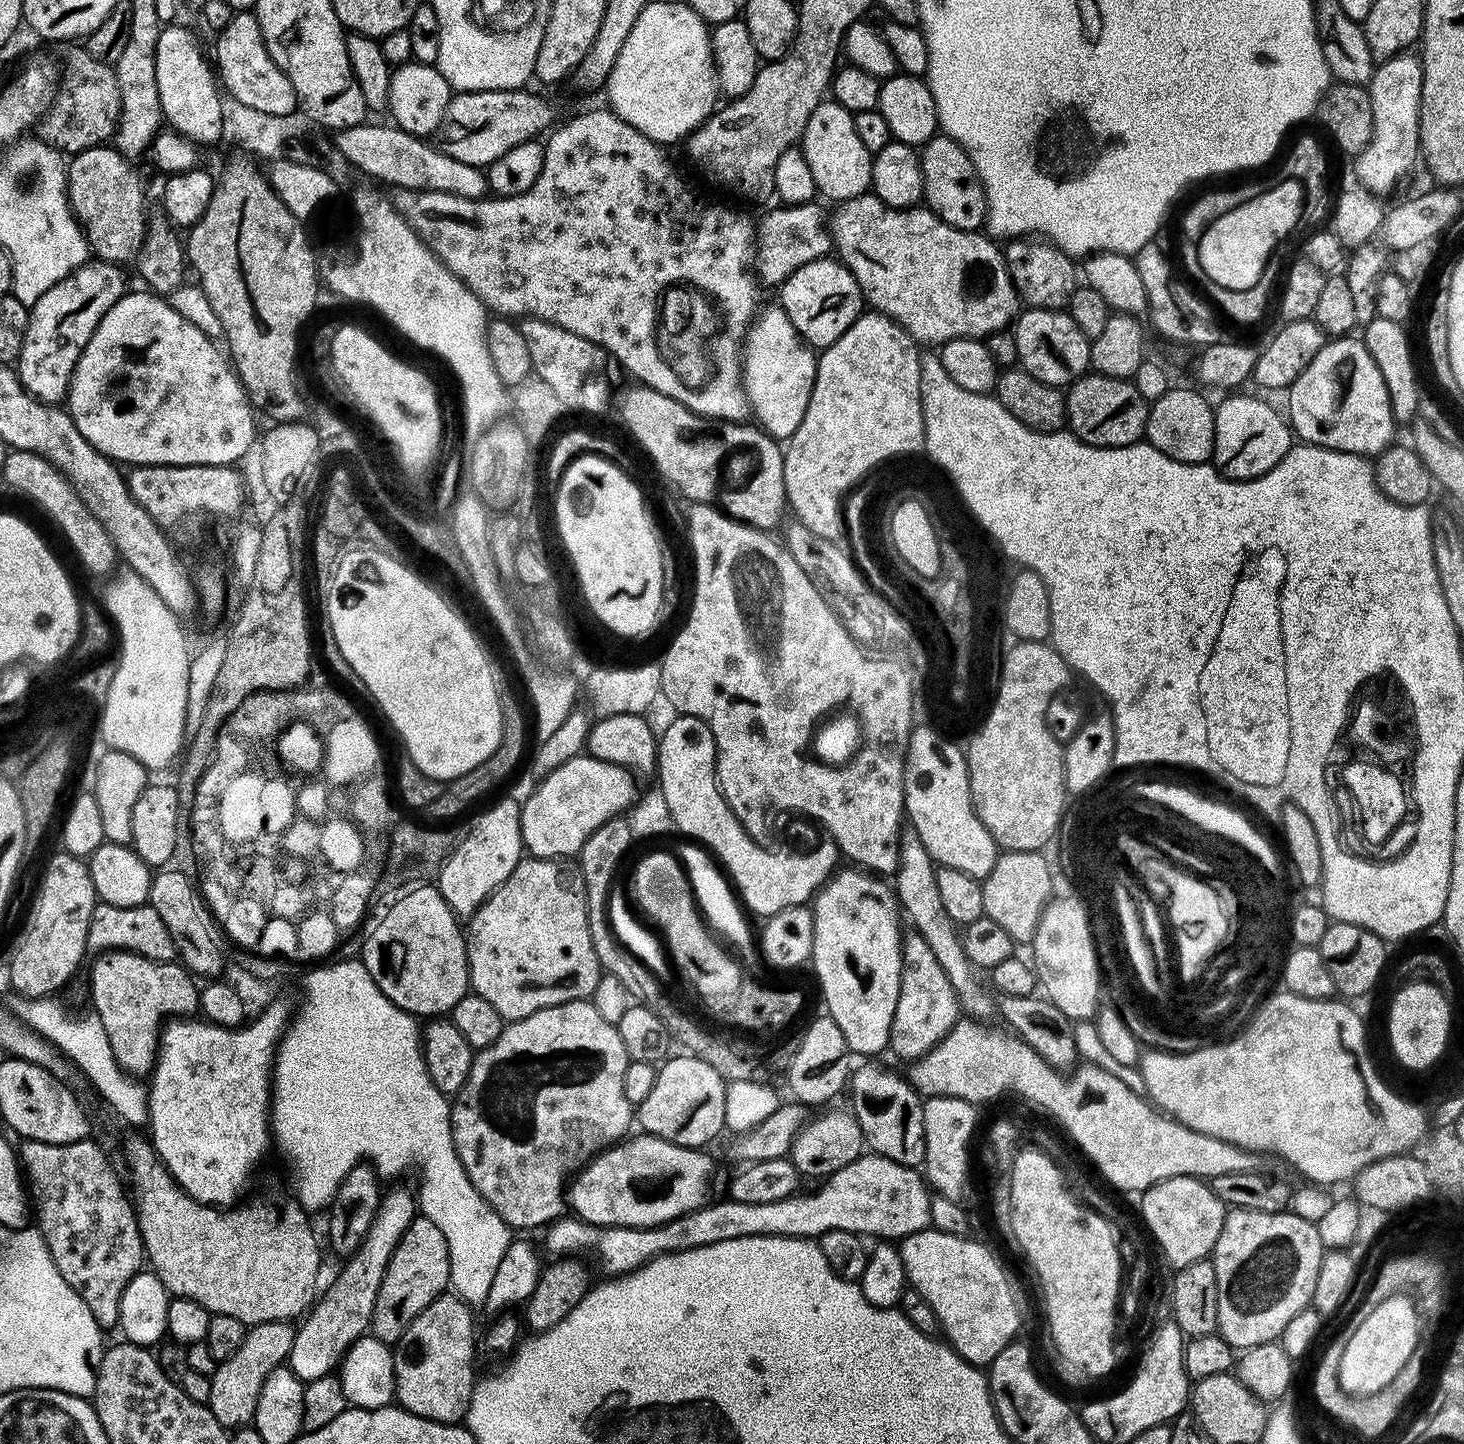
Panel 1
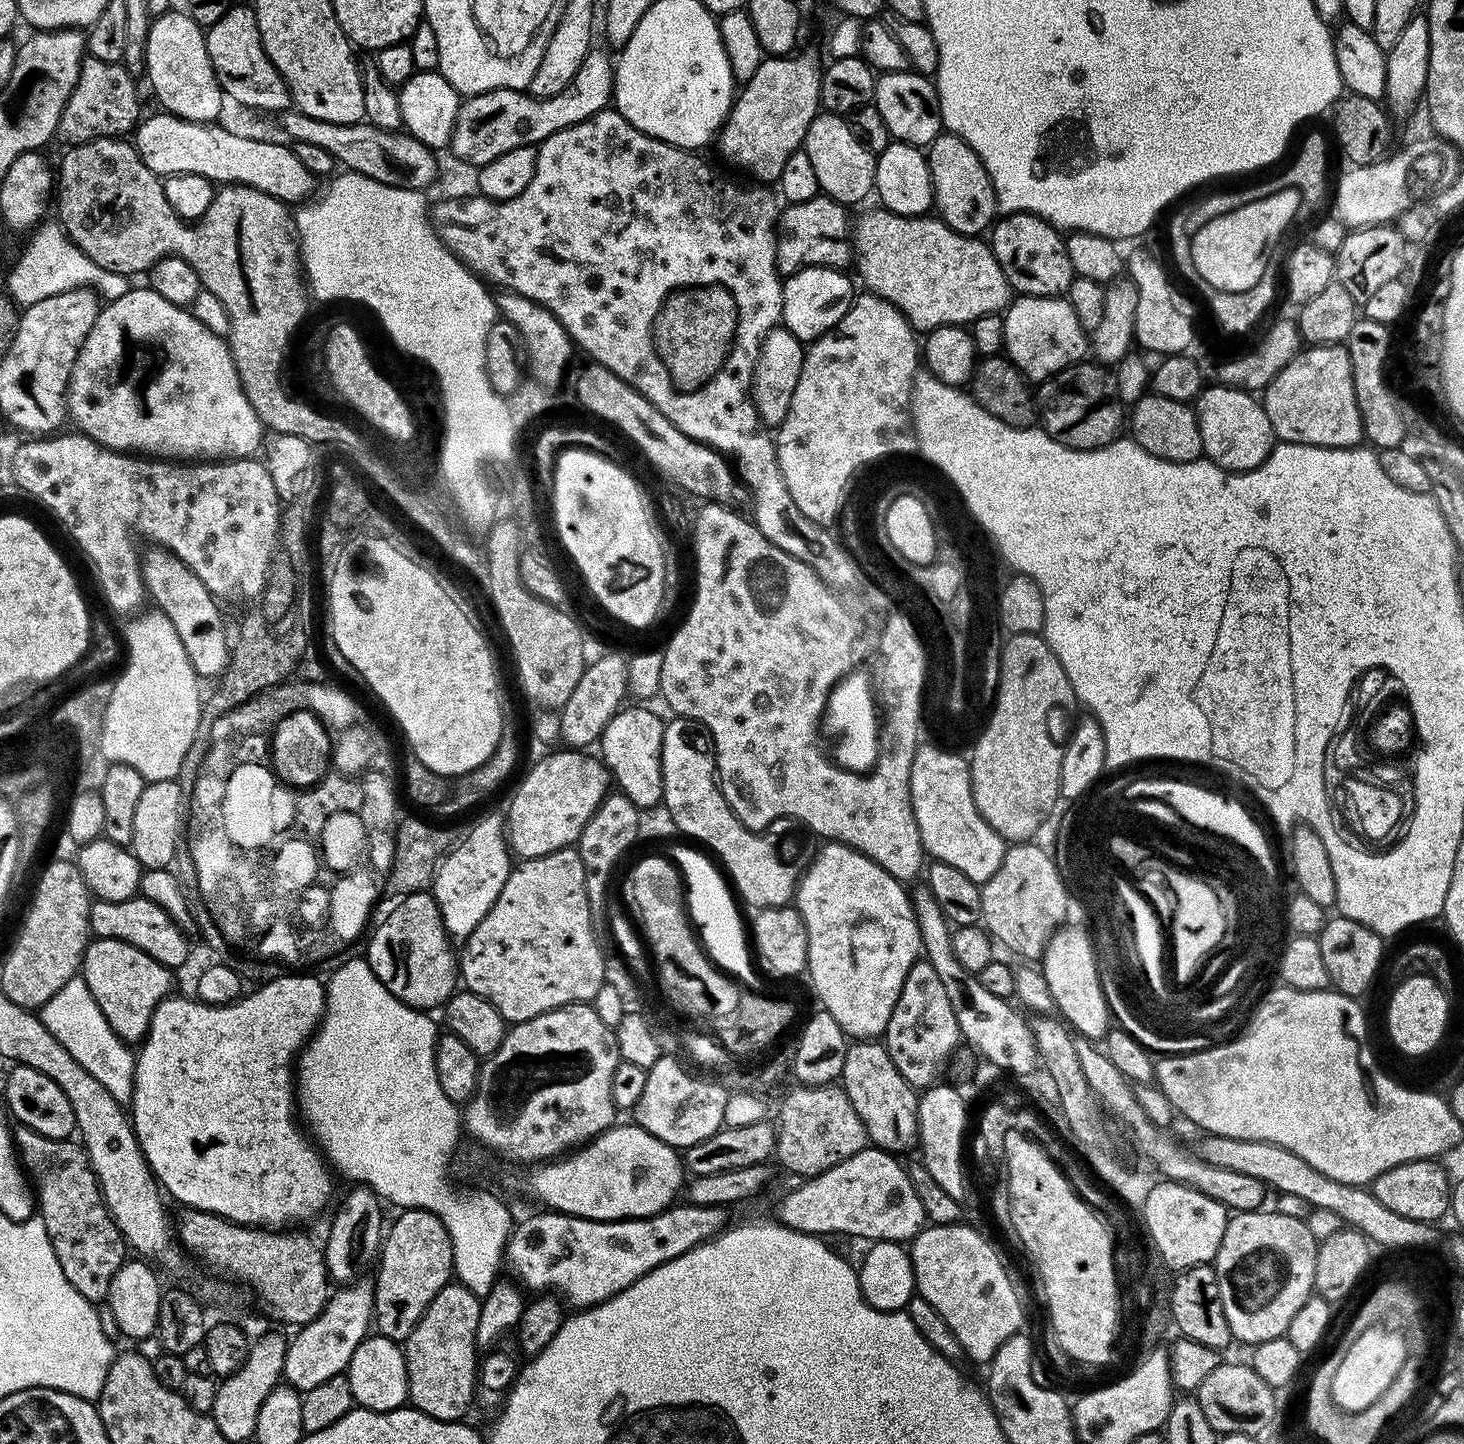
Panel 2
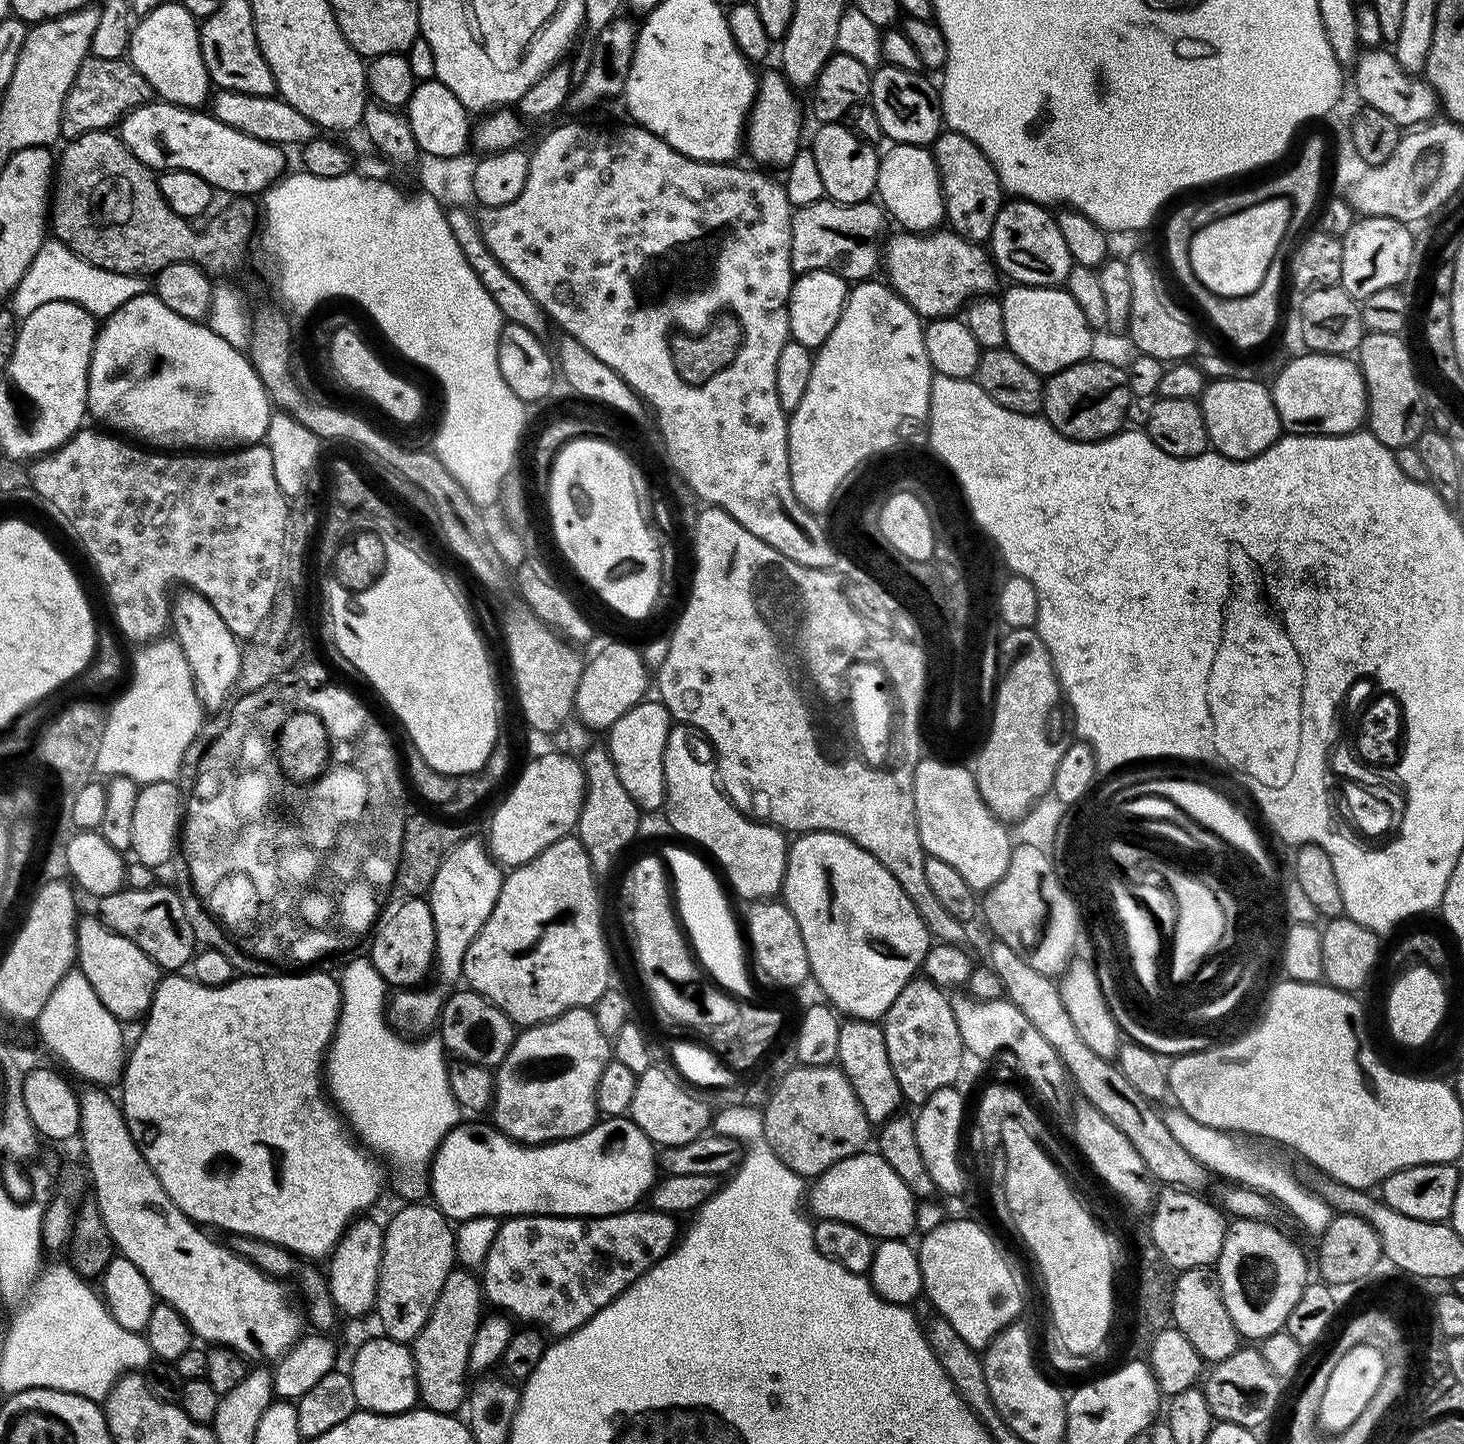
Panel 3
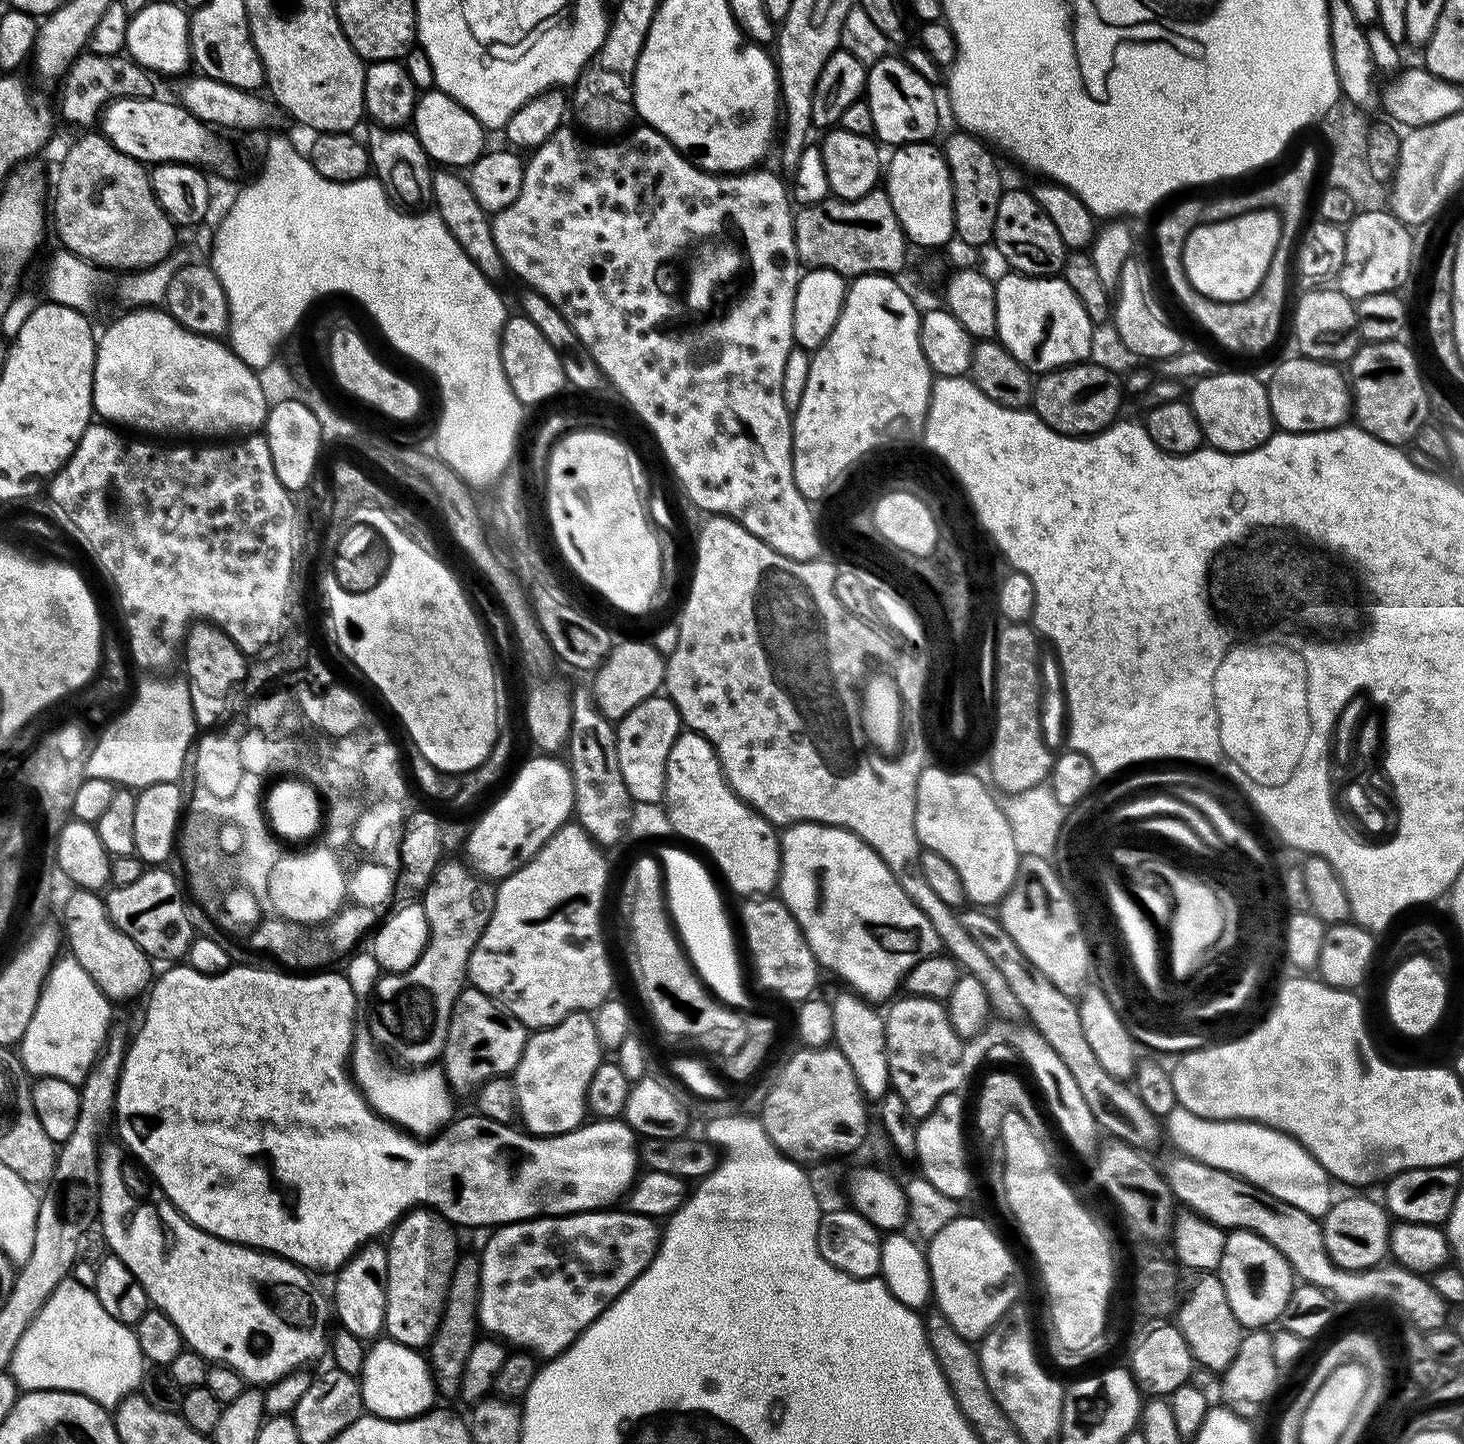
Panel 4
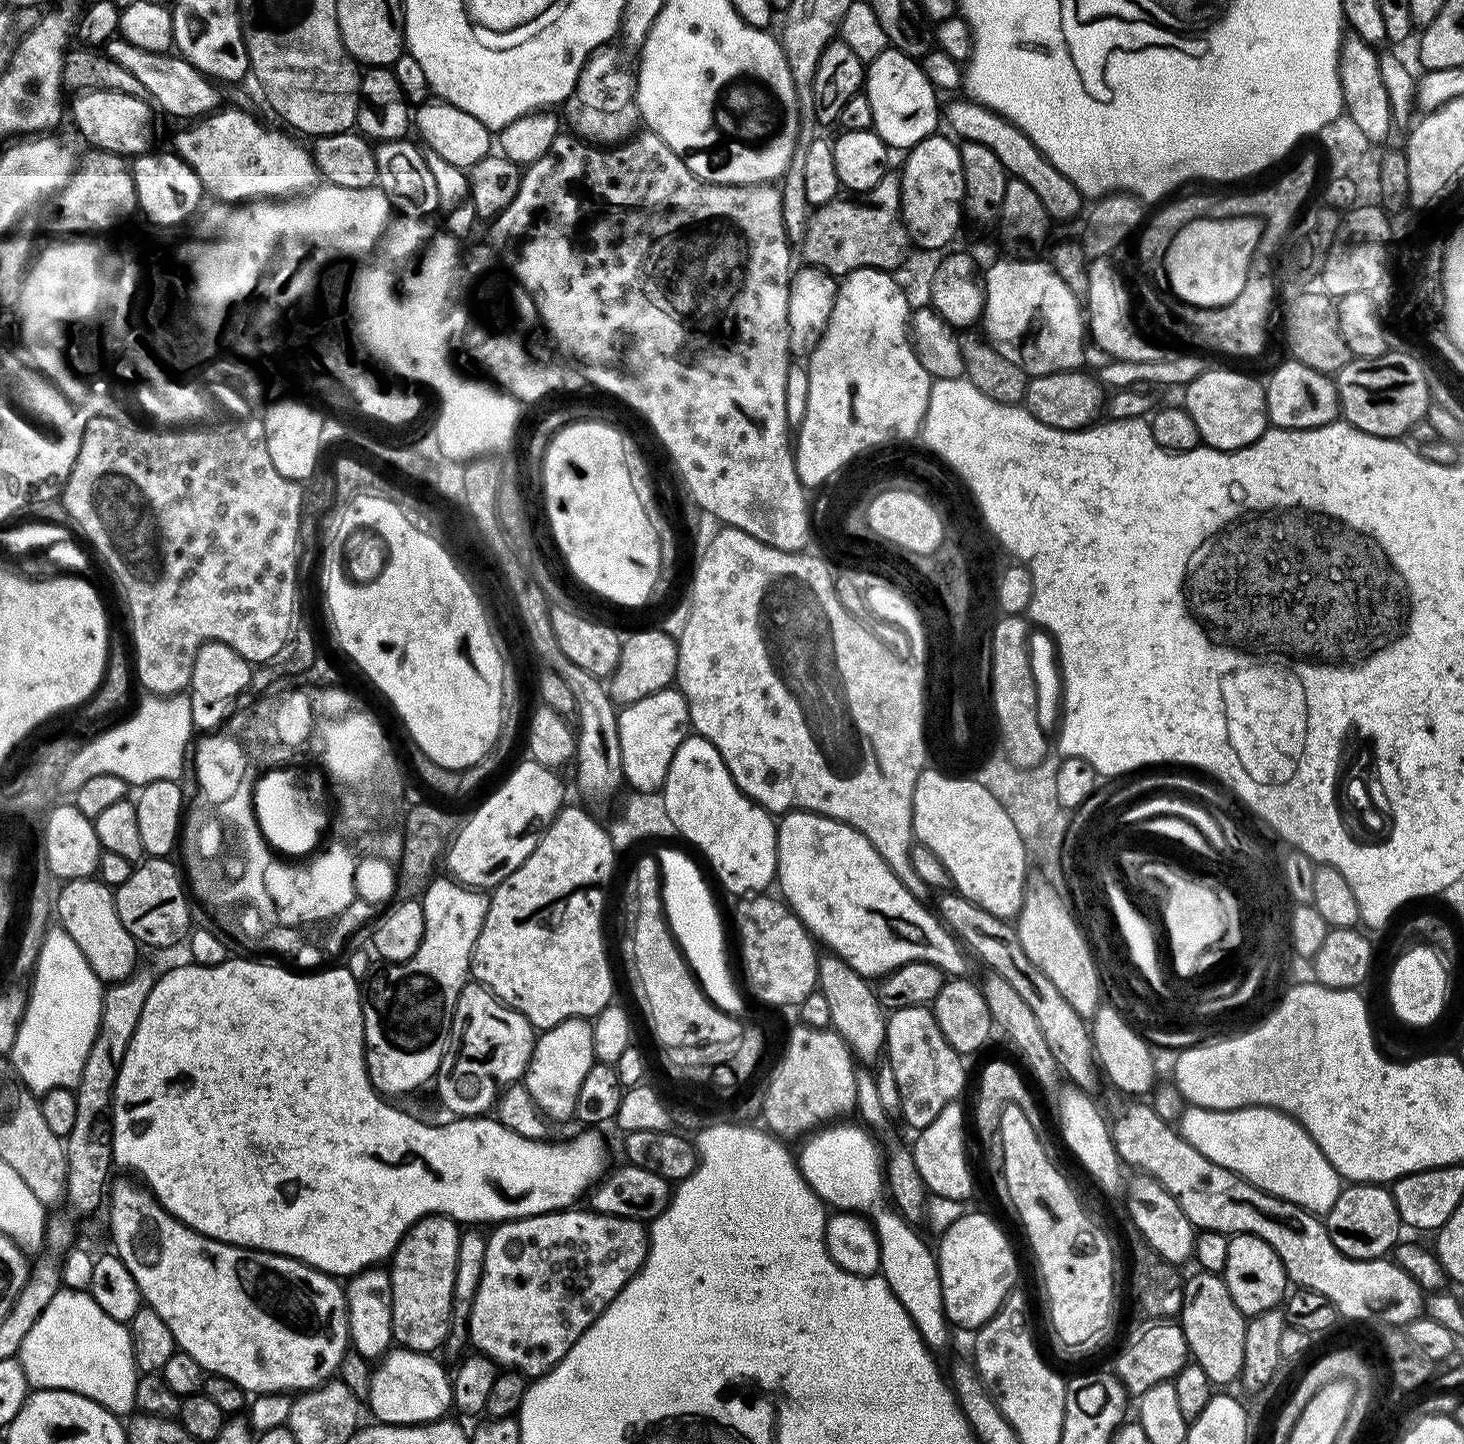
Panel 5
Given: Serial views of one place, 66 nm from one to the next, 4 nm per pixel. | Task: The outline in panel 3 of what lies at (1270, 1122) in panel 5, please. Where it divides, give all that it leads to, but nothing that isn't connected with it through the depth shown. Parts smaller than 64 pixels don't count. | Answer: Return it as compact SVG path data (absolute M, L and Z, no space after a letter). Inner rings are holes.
M1172 1106L1169 1112L1163 1113L1166 1122L1166 1130L1170 1130L1170 1135L1178 1141L1178 1146L1190 1154L1200 1165L1207 1168L1211 1173L1218 1172L1226 1176L1228 1181L1237 1182L1246 1188L1253 1188L1256 1192L1263 1192L1265 1196L1271 1198L1277 1205L1282 1204L1288 1208L1288 1212L1305 1228L1308 1232L1319 1234L1324 1231L1327 1224L1332 1221L1334 1215L1332 1207L1320 1197L1311 1187L1308 1188L1294 1176L1290 1169L1283 1168L1280 1164L1275 1164L1272 1160L1267 1160L1258 1153L1252 1153L1243 1144L1239 1135L1231 1132L1222 1132L1219 1128L1211 1128L1186 1114L1178 1106Z

